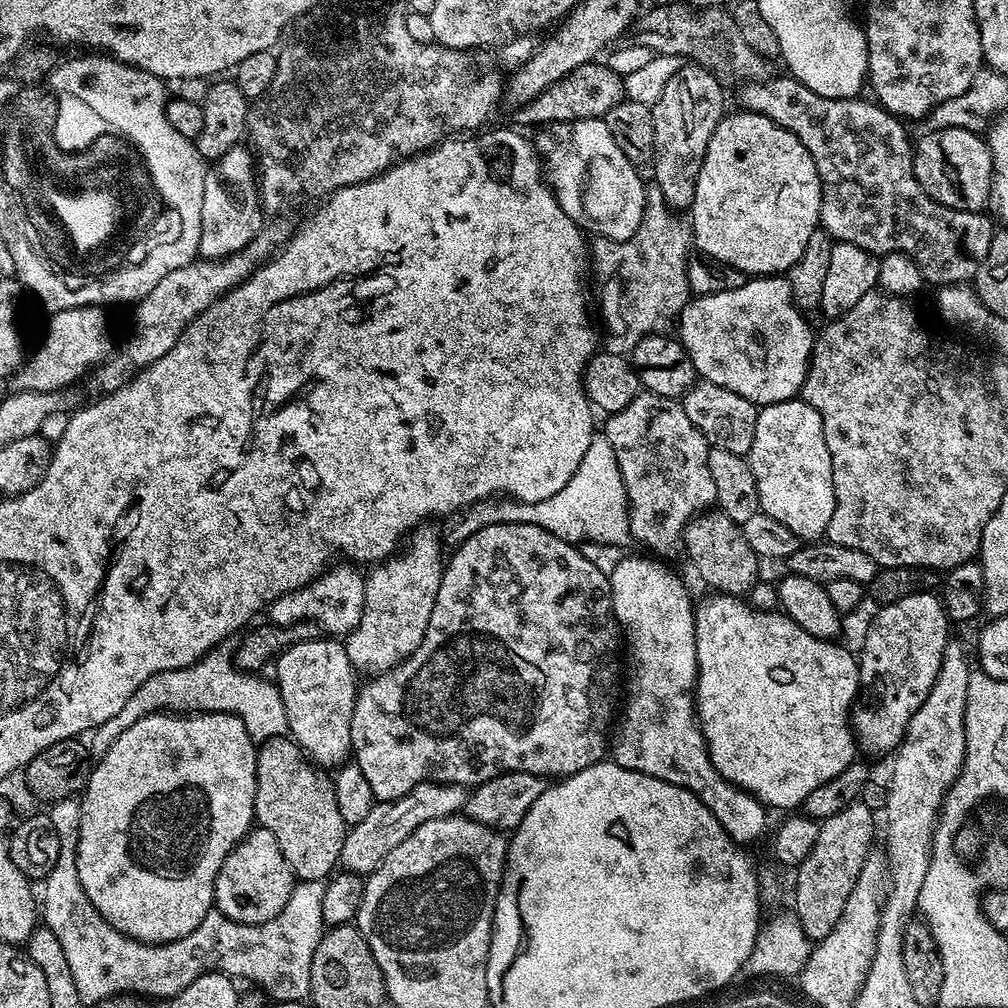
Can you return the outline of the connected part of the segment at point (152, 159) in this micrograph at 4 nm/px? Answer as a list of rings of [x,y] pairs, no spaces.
[[[104,54],[80,55],[84,56],[70,61],[64,69],[61,69],[60,66],[52,69],[54,74],[52,87],[64,85],[66,88],[72,89],[76,95],[83,96],[84,100],[88,100],[89,104],[92,104],[92,107],[96,108],[101,116],[106,116],[108,120],[112,121],[112,124],[116,124],[118,128],[128,132],[125,140],[135,146],[136,151],[139,152],[146,171],[152,175],[156,193],[160,195],[161,201],[167,207],[176,210],[179,217],[182,218],[181,233],[168,242],[172,244],[160,244],[157,248],[155,246],[149,247],[148,253],[141,261],[107,273],[100,282],[104,284],[98,285],[92,292],[91,299],[101,305],[108,306],[111,300],[117,300],[120,304],[132,306],[139,302],[143,296],[150,294],[150,290],[154,290],[154,286],[158,286],[158,282],[162,282],[162,278],[166,278],[166,274],[170,274],[170,270],[178,270],[197,259],[200,251],[200,231],[202,230],[202,186],[206,186],[206,174],[210,168],[198,154],[195,143],[182,138],[182,134],[178,134],[178,130],[174,130],[174,126],[170,126],[164,113],[170,99],[170,92],[165,81],[161,80],[159,76],[137,68],[135,64],[124,64],[121,60],[109,58]]]

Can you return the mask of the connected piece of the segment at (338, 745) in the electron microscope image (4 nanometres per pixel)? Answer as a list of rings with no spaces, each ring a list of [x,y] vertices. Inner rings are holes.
[[[317,638],[295,644],[275,657],[274,680],[284,703],[284,718],[288,720],[292,740],[303,749],[309,761],[330,770],[343,765],[352,751],[350,718],[356,705],[358,676],[343,643],[336,638],[324,639],[328,640]]]

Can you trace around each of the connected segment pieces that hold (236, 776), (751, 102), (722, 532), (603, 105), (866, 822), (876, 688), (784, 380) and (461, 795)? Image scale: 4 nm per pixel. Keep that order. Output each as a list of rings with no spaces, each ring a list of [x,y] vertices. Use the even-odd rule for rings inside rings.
[[[213,710],[203,714],[153,714],[134,722],[134,726],[127,728],[116,739],[114,746],[110,746],[110,750],[95,761],[80,800],[82,822],[76,851],[76,869],[82,890],[86,890],[86,898],[90,898],[98,914],[102,914],[102,918],[106,918],[114,930],[147,944],[169,944],[178,938],[186,938],[186,934],[190,934],[190,930],[197,928],[202,918],[213,911],[218,870],[222,862],[226,862],[228,853],[248,835],[254,824],[257,749],[252,733],[246,730],[240,717],[228,712]]]
[[[783,74],[784,76],[773,75],[771,78],[758,80],[748,78],[743,81],[744,84],[740,88],[740,104],[739,107],[746,112],[754,114],[762,114],[766,118],[770,118],[778,126],[782,126],[788,132],[792,132],[798,138],[798,142],[802,142],[802,146],[806,146],[806,150],[814,158],[814,166],[818,170],[818,178],[820,179],[820,224],[823,231],[832,237],[833,241],[841,244],[853,244],[862,250],[873,254],[883,254],[885,252],[901,252],[910,258],[914,258],[914,262],[918,262],[918,270],[922,270],[925,281],[929,285],[943,286],[950,284],[967,285],[973,279],[978,270],[978,266],[982,262],[982,258],[986,258],[986,250],[990,250],[990,242],[992,241],[992,233],[994,225],[984,217],[983,211],[967,212],[966,210],[954,210],[950,206],[942,206],[938,201],[932,200],[926,194],[926,190],[922,190],[922,186],[914,178],[914,170],[912,169],[912,154],[914,151],[913,141],[908,141],[908,132],[903,128],[901,121],[892,113],[880,107],[879,103],[871,102],[867,104],[864,98],[853,98],[851,100],[835,100],[834,98],[826,98],[822,94],[814,94],[814,90],[810,90],[802,81],[797,80],[791,74]]]
[[[705,510],[693,516],[687,527],[684,528],[682,548],[688,551],[686,553],[687,559],[692,560],[699,567],[699,572],[708,583],[709,589],[719,590],[729,596],[743,597],[745,594],[750,593],[757,581],[761,579],[761,557],[757,556],[755,550],[750,546],[750,542],[746,540],[743,527],[728,518],[722,511]]]
[[[593,62],[578,66],[573,72],[554,82],[554,86],[529,100],[517,111],[520,113],[517,114],[516,120],[520,124],[532,124],[531,126],[543,126],[567,120],[599,120],[623,99],[625,94],[622,77],[610,71],[607,63]]]
[[[859,802],[838,810],[838,814],[822,821],[818,842],[814,842],[810,858],[806,858],[806,862],[795,869],[794,915],[800,919],[802,930],[809,941],[824,940],[838,918],[842,918],[846,898],[850,898],[850,890],[854,890],[854,882],[858,882],[858,870],[862,870],[869,852],[874,848],[872,839],[876,836],[875,818],[874,812]]]
[[[928,592],[901,595],[898,602],[877,607],[875,610],[876,617],[869,622],[868,633],[864,636],[864,649],[858,652],[862,699],[855,705],[850,723],[859,751],[873,752],[874,755],[880,756],[883,752],[895,753],[904,741],[904,732],[908,728],[910,718],[914,718],[918,706],[926,702],[942,666],[942,654],[950,639],[950,621],[944,611],[941,597],[931,596]]]
[[[783,275],[761,276],[759,278],[749,279],[742,286],[734,290],[726,290],[718,294],[709,296],[697,296],[689,299],[688,305],[680,311],[678,317],[678,339],[688,352],[688,357],[694,362],[696,374],[700,380],[709,380],[714,382],[714,386],[726,386],[726,390],[734,390],[734,394],[742,394],[751,404],[763,406],[766,404],[777,404],[783,400],[791,400],[804,387],[804,379],[808,373],[808,366],[812,359],[812,342],[814,339],[813,329],[808,329],[808,324],[804,321],[805,313],[792,303],[792,291],[788,285],[787,279]]]
[[[431,780],[414,786],[414,790],[410,790],[410,794],[402,794],[402,798],[373,804],[370,814],[366,814],[362,822],[347,829],[339,867],[361,878],[371,876],[382,862],[386,862],[386,854],[390,854],[390,850],[395,850],[401,842],[406,842],[406,838],[410,838],[422,822],[457,815],[467,800],[468,792],[461,784],[439,784]]]

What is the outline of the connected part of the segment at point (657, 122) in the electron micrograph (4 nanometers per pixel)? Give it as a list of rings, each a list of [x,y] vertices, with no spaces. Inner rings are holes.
[[[685,66],[666,83],[662,90],[661,97],[656,104],[651,106],[652,117],[654,118],[654,154],[650,171],[653,172],[654,182],[662,190],[666,202],[673,209],[691,209],[692,199],[696,193],[698,174],[702,170],[702,162],[706,154],[706,146],[710,146],[710,138],[714,130],[720,125],[720,121],[726,115],[724,109],[724,92],[721,81],[717,80],[712,73],[699,66]]]

